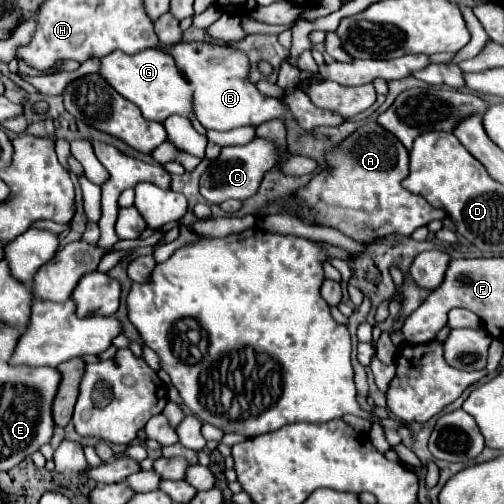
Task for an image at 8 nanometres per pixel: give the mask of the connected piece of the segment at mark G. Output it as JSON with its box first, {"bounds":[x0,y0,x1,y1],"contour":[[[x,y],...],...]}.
{"bounds":[99,48,206,136],"contour":[[[157,48],[141,50],[133,56],[123,54],[123,52],[111,52],[109,56],[101,58],[101,68],[99,74],[105,78],[105,82],[117,90],[123,98],[139,106],[145,118],[163,122],[171,114],[181,114],[187,116],[193,127],[202,135],[206,136],[206,129],[195,120],[191,112],[191,86],[185,82],[185,78],[175,70],[175,62],[171,56],[159,52]]]}

